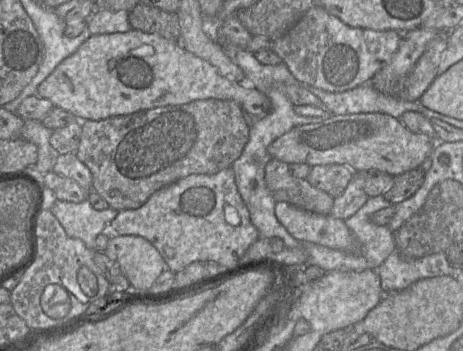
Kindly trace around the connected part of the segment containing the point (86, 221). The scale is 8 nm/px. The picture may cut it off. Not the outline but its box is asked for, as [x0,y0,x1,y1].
[47,198,119,252]

